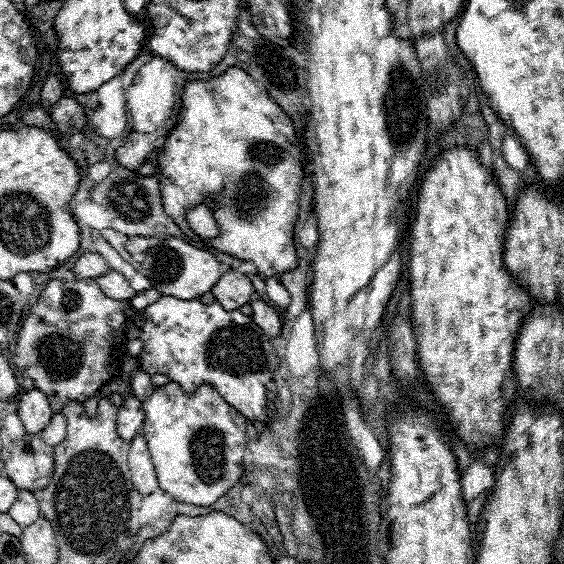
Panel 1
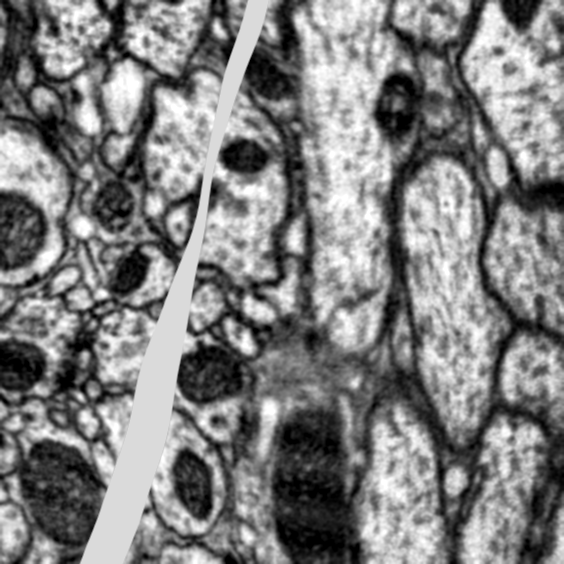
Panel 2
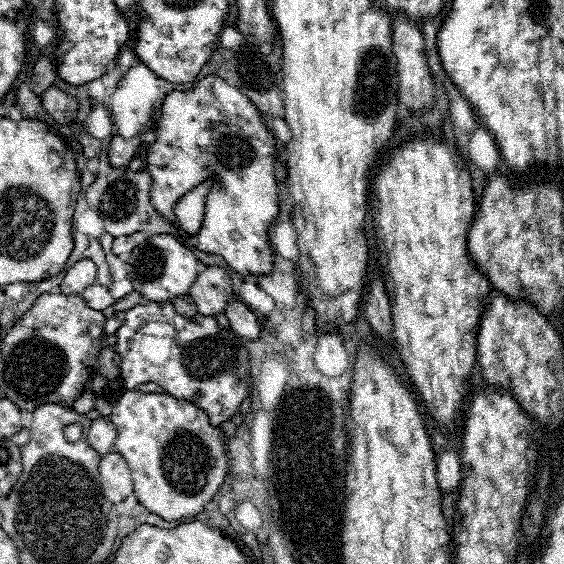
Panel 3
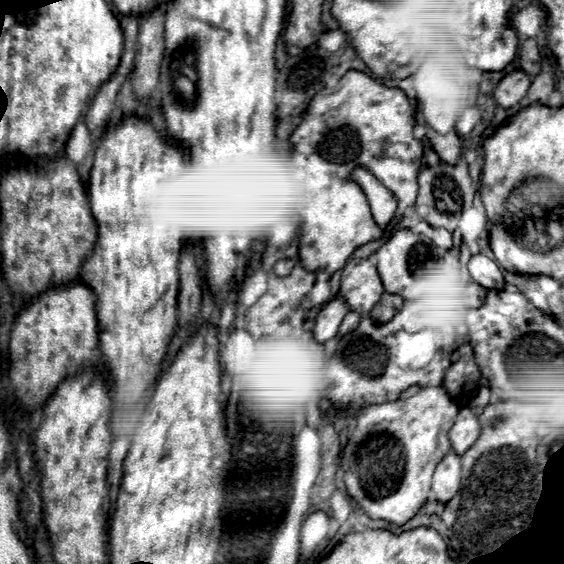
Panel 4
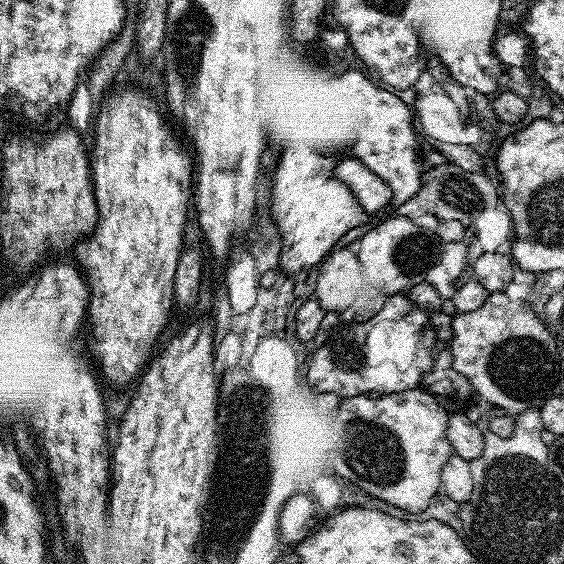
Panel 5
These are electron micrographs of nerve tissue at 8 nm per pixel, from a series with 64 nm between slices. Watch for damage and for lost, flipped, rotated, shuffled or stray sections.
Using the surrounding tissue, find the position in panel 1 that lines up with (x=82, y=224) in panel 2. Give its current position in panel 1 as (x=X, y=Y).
(x=93, y=213)

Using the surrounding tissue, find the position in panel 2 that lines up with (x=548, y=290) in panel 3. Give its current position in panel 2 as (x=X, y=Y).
(x=563, y=304)

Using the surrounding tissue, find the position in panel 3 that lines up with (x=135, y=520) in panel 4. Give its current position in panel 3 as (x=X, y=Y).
(x=425, y=523)

